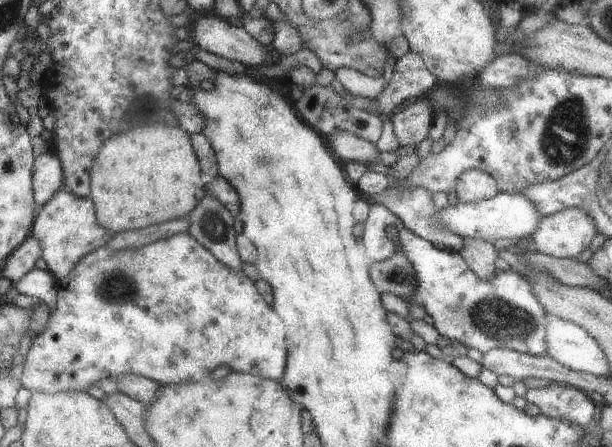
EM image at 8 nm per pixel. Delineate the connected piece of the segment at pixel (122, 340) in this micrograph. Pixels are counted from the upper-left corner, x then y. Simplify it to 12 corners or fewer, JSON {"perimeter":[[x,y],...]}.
{"perimeter":[[186,231],[87,252],[20,358],[29,393],[225,365],[284,326]]}

